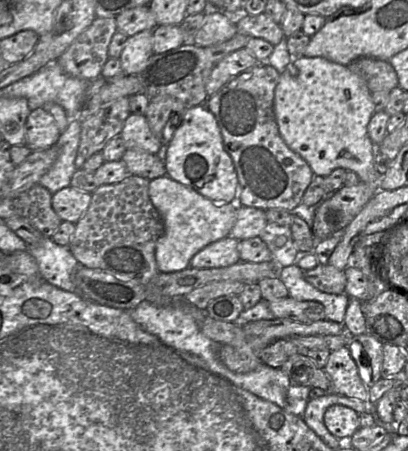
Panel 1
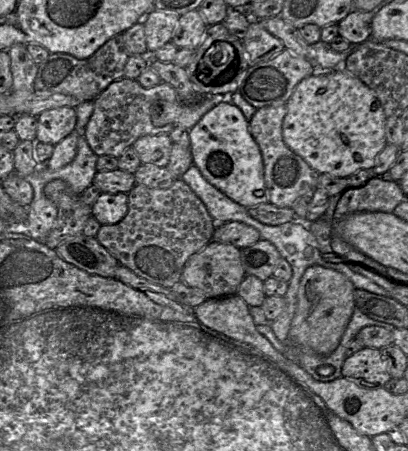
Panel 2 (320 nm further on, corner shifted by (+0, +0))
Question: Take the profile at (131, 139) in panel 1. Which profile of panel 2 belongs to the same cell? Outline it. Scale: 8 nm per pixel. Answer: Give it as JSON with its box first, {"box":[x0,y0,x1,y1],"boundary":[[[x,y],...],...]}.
{"box":[132,134,173,167],"boundary":[[[168,134],[144,135],[132,145],[142,163],[166,167],[169,163],[173,142]]]}

